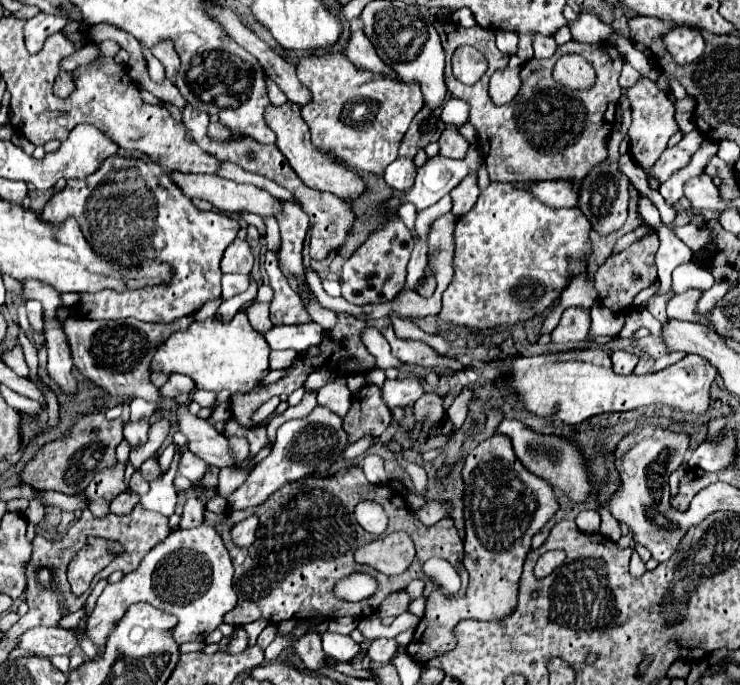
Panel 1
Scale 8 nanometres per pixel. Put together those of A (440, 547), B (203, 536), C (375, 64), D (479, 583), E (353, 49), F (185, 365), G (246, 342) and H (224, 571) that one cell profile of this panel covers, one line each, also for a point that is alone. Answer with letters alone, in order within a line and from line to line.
A
B H
C E
D
F G

